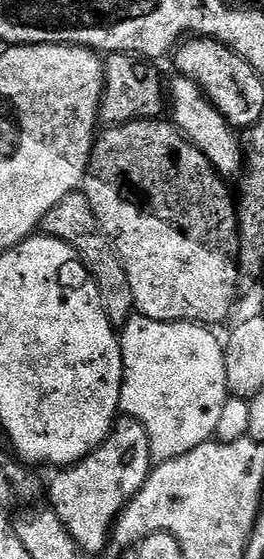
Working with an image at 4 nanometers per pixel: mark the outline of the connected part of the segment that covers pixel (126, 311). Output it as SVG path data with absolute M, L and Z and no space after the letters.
M78 191L59 199L51 211L41 220L40 232L47 237L66 241L79 255L85 270L93 276L95 287L101 296L107 319L114 327L123 327L134 316L131 283L127 279L127 271L123 267L121 257L113 248L108 235L99 227L99 219L95 219L95 211L91 211L91 203L87 203L84 191Z

